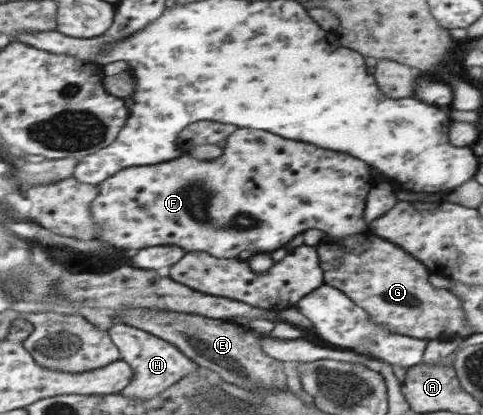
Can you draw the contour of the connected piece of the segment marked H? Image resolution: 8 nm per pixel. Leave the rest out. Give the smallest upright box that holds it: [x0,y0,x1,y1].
[109,322,199,399]

